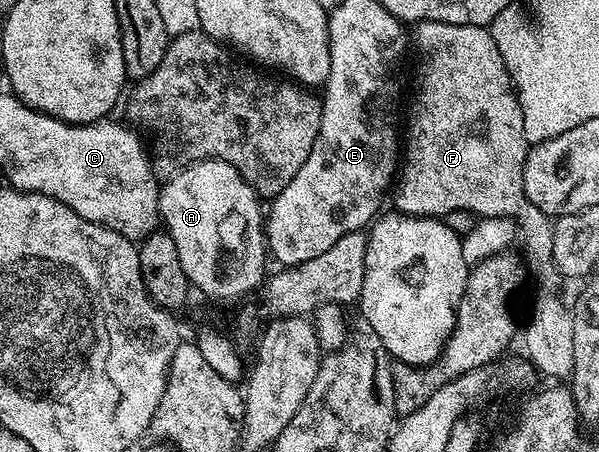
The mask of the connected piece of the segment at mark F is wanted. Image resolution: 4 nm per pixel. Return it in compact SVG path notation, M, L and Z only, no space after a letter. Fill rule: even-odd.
M426 21L420 22L418 26L414 28L413 31L413 47L416 47L419 50L419 88L415 91L415 104L411 107L411 124L407 127L407 135L405 131L405 150L401 155L401 170L397 175L397 182L393 187L393 195L395 191L395 207L394 210L398 212L400 215L417 215L420 217L446 217L449 213L453 213L454 211L472 211L476 215L476 217L482 218L509 218L517 221L518 230L521 232L521 241L523 239L523 251L522 254L525 256L525 267L529 272L530 278L531 275L535 278L535 296L531 299L531 316L527 319L527 332L522 332L521 335L521 343L523 339L523 343L527 346L527 355L526 358L529 360L529 363L532 368L536 372L539 371L543 375L548 375L551 378L551 381L567 381L570 380L571 370L573 369L573 321L571 320L571 309L570 306L565 302L563 304L563 299L559 296L559 283L561 284L561 276L557 268L555 267L555 262L553 261L553 219L552 216L546 215L541 209L537 209L534 205L529 202L529 200L525 197L525 189L523 188L523 166L525 165L525 161L527 160L527 153L529 150L529 144L527 138L525 137L525 125L523 124L523 114L521 113L521 105L519 104L519 95L517 94L517 88L514 83L511 82L511 74L507 72L507 66L505 65L505 61L501 57L501 49L497 49L497 41L493 41L493 37L491 36L490 30L487 27L478 27L477 25L469 25L466 23L465 25L453 25L452 23L428 23Z

